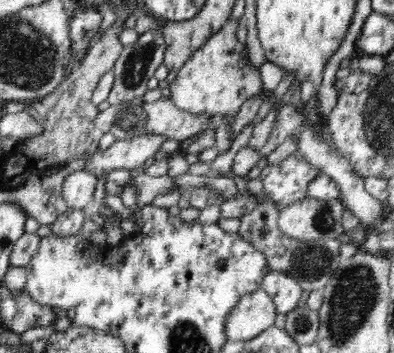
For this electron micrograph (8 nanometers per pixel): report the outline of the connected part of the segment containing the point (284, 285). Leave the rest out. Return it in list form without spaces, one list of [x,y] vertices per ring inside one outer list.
[[[271,271],[265,276],[261,289],[273,299],[277,314],[287,314],[297,307],[304,291],[295,278],[278,271]]]

